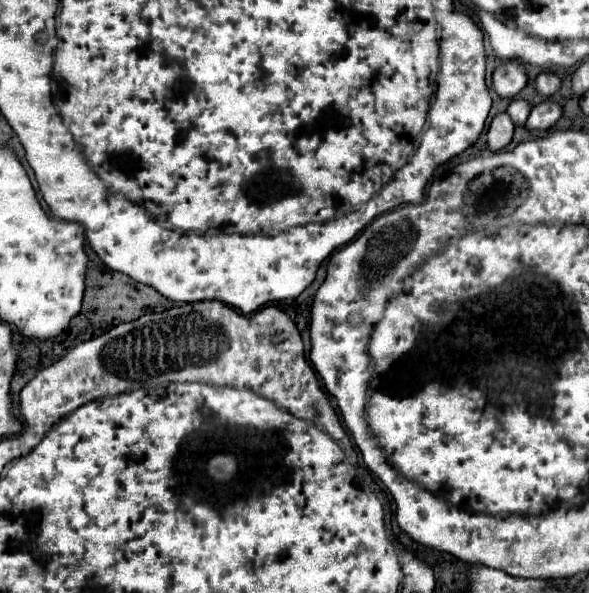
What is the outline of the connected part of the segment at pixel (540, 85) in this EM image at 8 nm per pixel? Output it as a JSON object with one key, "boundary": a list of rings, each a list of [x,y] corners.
{"boundary":[[[540,72],[536,78],[536,92],[542,98],[550,98],[554,92],[560,90],[560,78],[554,72]]]}

